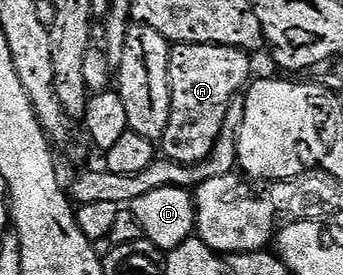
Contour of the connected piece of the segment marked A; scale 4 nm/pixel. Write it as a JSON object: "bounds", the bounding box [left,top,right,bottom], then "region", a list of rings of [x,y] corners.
{"bounds":[159,44,254,164],"region":[[[174,44],[169,53],[171,114],[169,125],[159,141],[159,152],[166,160],[198,164],[208,158],[221,131],[233,100],[246,91],[254,75],[250,53],[235,46],[214,44]]]}

